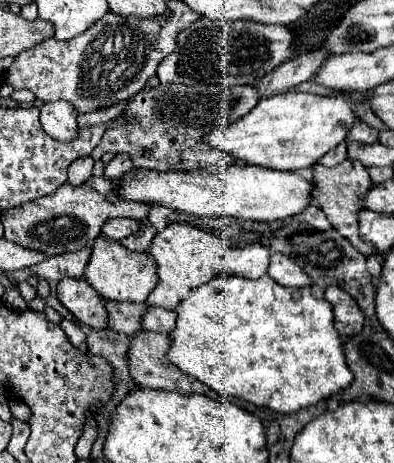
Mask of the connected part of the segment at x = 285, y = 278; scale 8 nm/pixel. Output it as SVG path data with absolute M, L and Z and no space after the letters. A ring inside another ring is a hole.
M272 252L270 256L270 266L268 266L268 276L274 278L282 286L310 286L308 276L302 272L298 264L294 264L288 256Z

